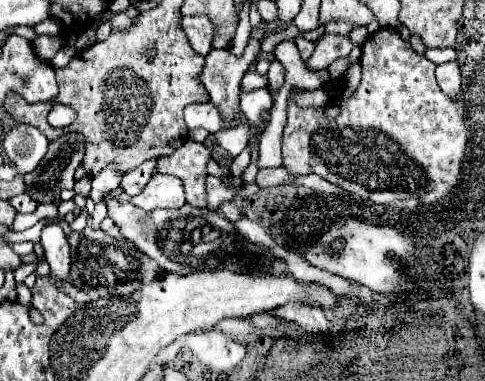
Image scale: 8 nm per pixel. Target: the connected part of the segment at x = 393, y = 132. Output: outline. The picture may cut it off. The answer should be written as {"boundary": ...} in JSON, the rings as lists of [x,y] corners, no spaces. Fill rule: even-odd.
{"boundary":[[[380,28],[366,38],[362,44],[360,68],[362,80],[352,96],[346,98],[346,94],[338,92],[336,88],[334,96],[342,100],[338,104],[340,112],[336,118],[328,118],[324,108],[300,108],[292,96],[288,98],[288,122],[282,138],[282,166],[290,176],[324,176],[344,192],[376,204],[416,208],[420,204],[440,202],[452,190],[452,186],[456,186],[460,162],[468,142],[464,128],[464,100],[446,96],[434,78],[436,64],[426,60],[422,54],[416,54],[412,46],[404,42],[392,28]]]}

